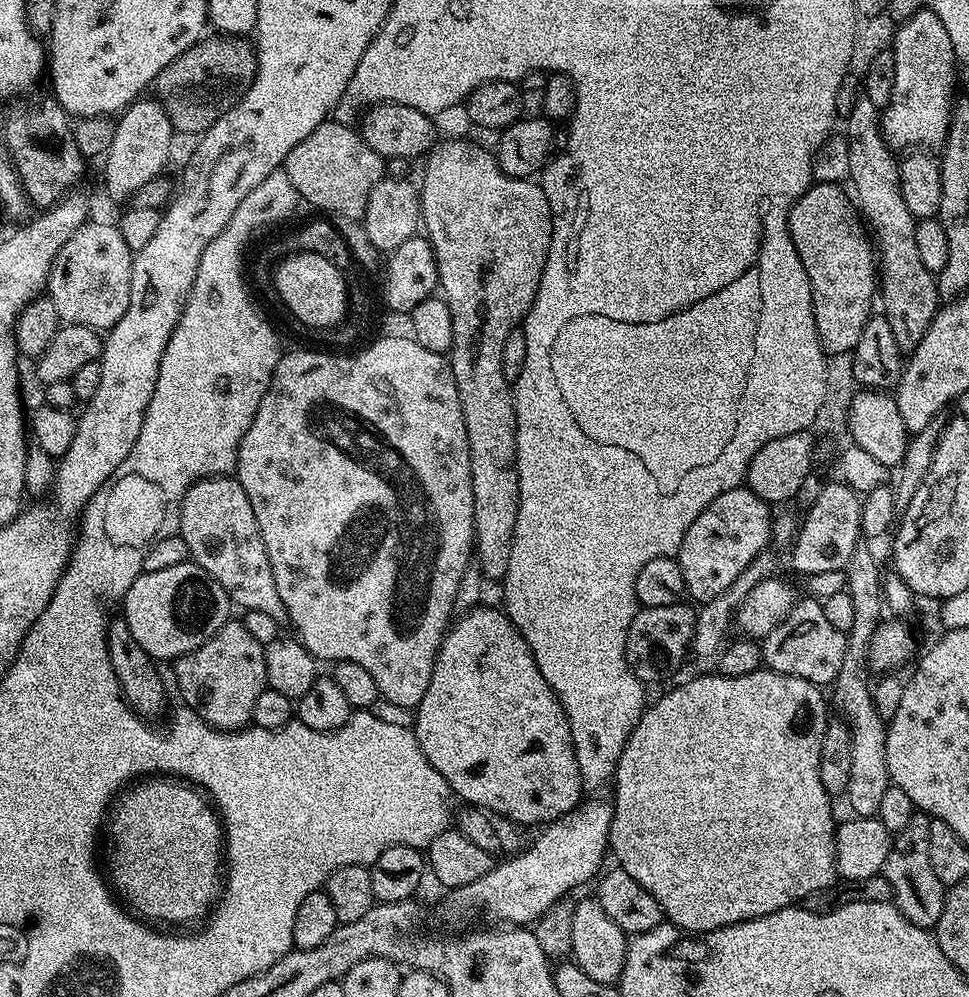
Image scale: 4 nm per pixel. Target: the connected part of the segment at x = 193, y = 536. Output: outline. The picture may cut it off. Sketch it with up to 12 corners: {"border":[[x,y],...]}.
{"border":[[190,485],[178,535],[233,605],[287,621],[246,490]]}

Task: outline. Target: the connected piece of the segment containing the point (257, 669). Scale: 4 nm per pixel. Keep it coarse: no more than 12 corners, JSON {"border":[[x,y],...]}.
{"border":[[229,618],[174,662],[185,705],[211,726],[252,724],[264,645]]}

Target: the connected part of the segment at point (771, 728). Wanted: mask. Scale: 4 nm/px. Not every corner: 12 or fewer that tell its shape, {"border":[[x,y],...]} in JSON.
{"border":[[696,676],[622,750],[615,863],[713,932],[829,888],[825,693]]}

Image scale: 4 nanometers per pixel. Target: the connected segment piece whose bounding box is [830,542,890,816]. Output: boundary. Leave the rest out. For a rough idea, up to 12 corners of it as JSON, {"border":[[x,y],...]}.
{"border":[[861,542],[846,569],[854,626],[830,700],[850,732],[846,801],[876,816],[890,786],[868,644],[886,605]]}

